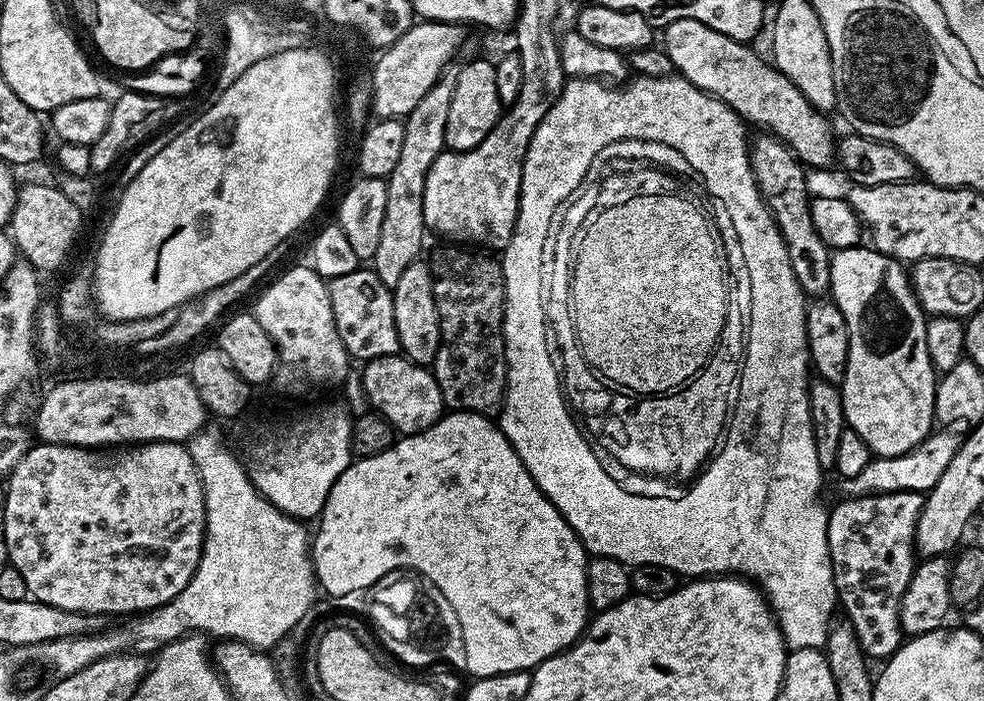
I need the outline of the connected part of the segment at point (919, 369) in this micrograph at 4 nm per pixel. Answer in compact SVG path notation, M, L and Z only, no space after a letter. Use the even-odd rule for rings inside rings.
M871 246L838 248L832 254L831 282L830 299L842 310L848 327L846 374L838 386L847 427L854 429L876 456L906 454L934 431L938 381L938 373L930 362L930 350L926 350L928 320L912 289L909 269Z

